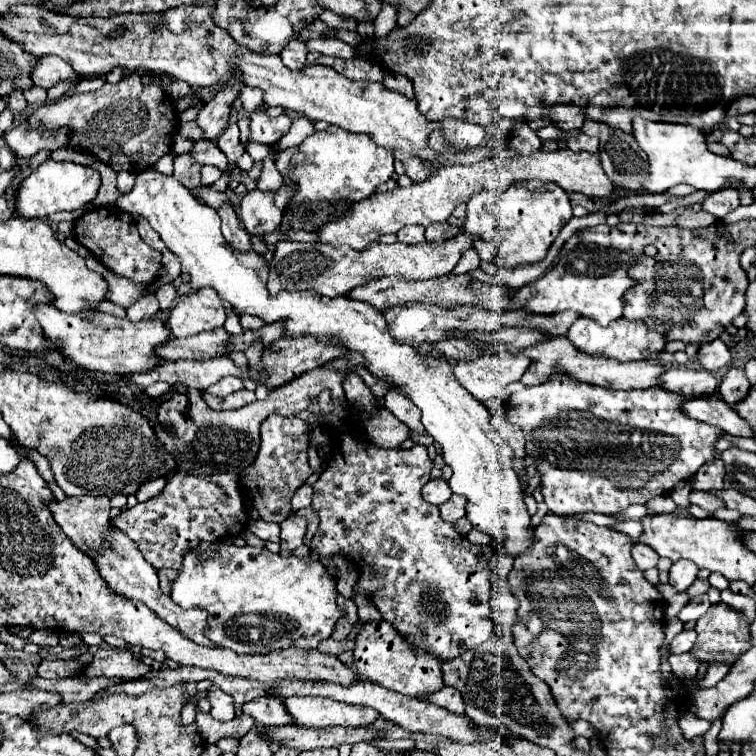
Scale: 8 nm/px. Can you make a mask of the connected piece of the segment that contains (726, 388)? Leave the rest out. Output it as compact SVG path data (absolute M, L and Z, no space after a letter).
M740 365L728 367L718 385L718 391L726 403L736 403L736 401L744 399L748 389L750 389L750 381L746 377L744 367L740 367Z

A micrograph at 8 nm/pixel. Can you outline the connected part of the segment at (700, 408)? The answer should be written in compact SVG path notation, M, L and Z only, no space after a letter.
M700 395L690 397L682 401L682 411L698 421L704 421L708 425L720 427L722 431L738 437L752 437L752 427L736 415L734 409L730 409L718 395Z

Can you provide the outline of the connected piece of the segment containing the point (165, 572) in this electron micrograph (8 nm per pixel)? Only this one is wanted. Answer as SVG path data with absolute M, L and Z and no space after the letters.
M156 569L156 573L160 575L162 593L168 593L170 591L170 581L176 577L176 571L172 571L172 569Z

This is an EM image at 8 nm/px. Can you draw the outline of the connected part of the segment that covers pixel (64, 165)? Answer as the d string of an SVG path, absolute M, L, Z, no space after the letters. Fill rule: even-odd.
M44 161L36 171L22 179L16 195L14 209L24 219L44 219L58 211L74 211L86 203L90 203L100 187L100 175L84 165L68 163L68 161Z

